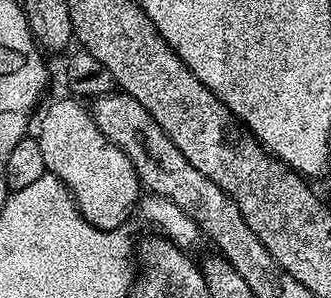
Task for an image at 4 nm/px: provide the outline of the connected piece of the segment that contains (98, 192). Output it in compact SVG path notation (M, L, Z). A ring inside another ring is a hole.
M67 98L56 100L47 109L40 123L40 129L36 132L47 172L59 177L68 187L84 219L103 231L119 230L126 225L124 223L132 211L135 212L142 195L142 184L130 159L102 134L97 123L93 121L91 112L79 100Z

